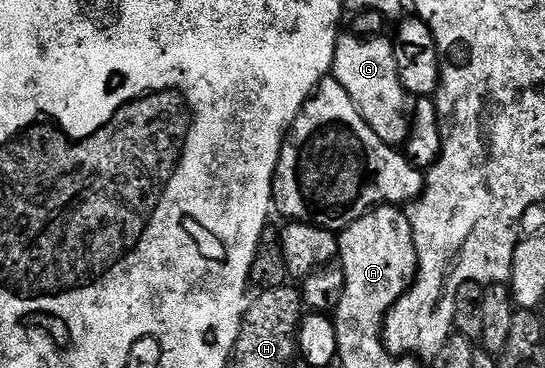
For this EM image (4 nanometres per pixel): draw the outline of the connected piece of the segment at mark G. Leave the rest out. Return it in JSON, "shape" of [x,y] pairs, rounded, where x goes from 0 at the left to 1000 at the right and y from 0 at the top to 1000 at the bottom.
{"shape":[[[644,84],[626,87],[617,109],[607,207],[635,236],[635,258],[650,269],[650,291],[657,291],[664,323],[701,389],[739,397],[752,359],[752,258],[738,236],[730,160],[723,160],[723,128],[710,98],[655,101]]]}

